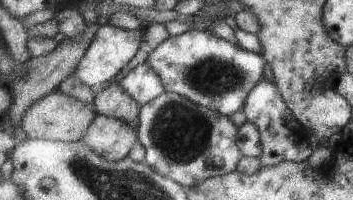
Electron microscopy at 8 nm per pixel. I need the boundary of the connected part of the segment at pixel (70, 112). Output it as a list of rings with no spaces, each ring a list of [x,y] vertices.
[[[55,89],[51,94],[35,102],[28,113],[25,113],[22,127],[29,137],[77,142],[87,136],[87,131],[92,127],[98,115],[95,102],[87,104],[83,100],[65,94],[61,89]]]

